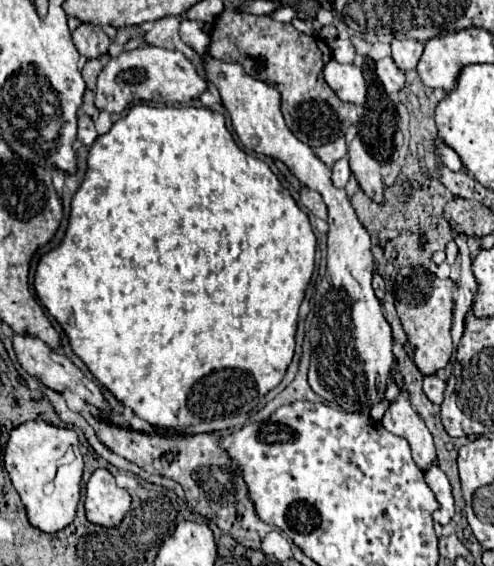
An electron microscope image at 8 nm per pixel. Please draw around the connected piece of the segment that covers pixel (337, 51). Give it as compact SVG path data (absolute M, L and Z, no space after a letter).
M340 33L338 39L334 41L332 45L332 57L340 63L352 63L352 57L354 57L354 47L348 39L348 33Z

